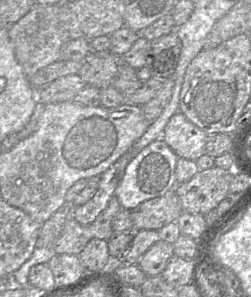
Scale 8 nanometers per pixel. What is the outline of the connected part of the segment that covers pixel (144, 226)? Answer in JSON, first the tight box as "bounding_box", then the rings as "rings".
{"bounding_box":[130,190,183,231],"rings":[[[169,190],[162,196],[146,200],[130,211],[134,231],[159,231],[169,223],[177,221],[183,213],[181,201],[175,190]]]}

